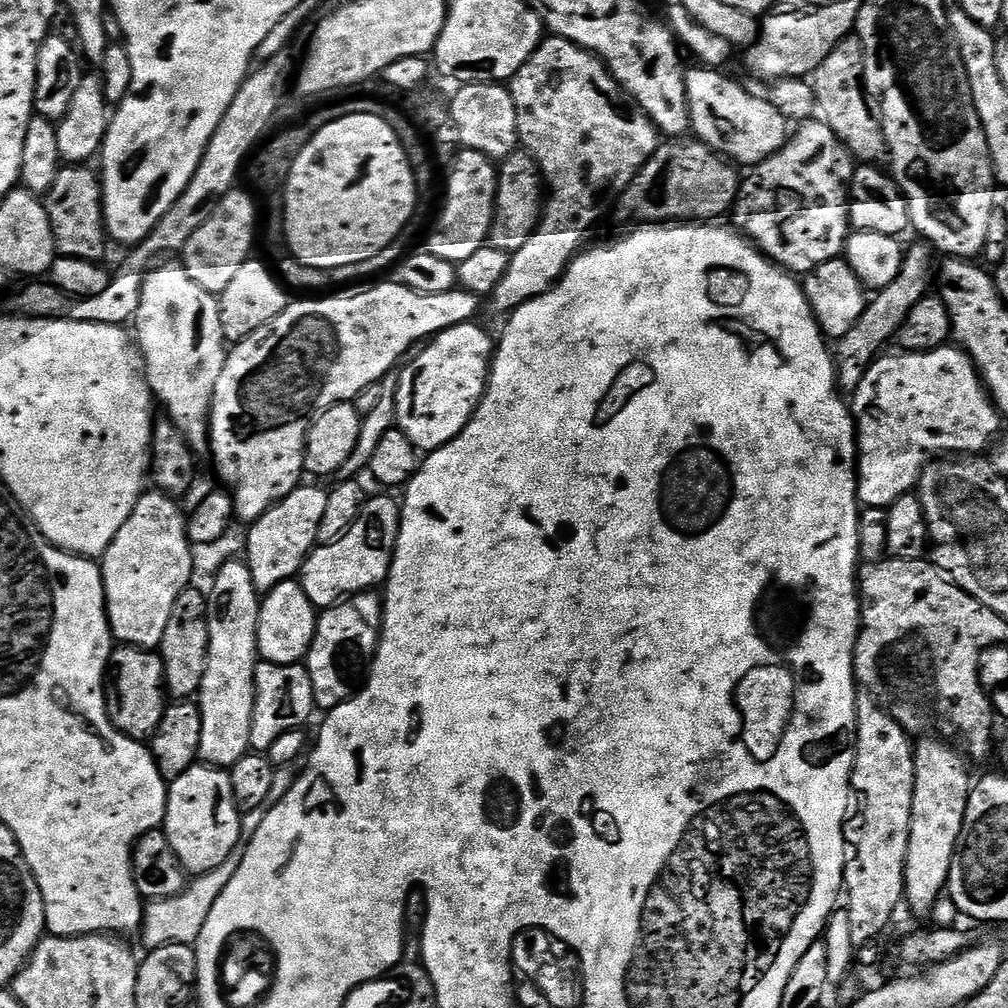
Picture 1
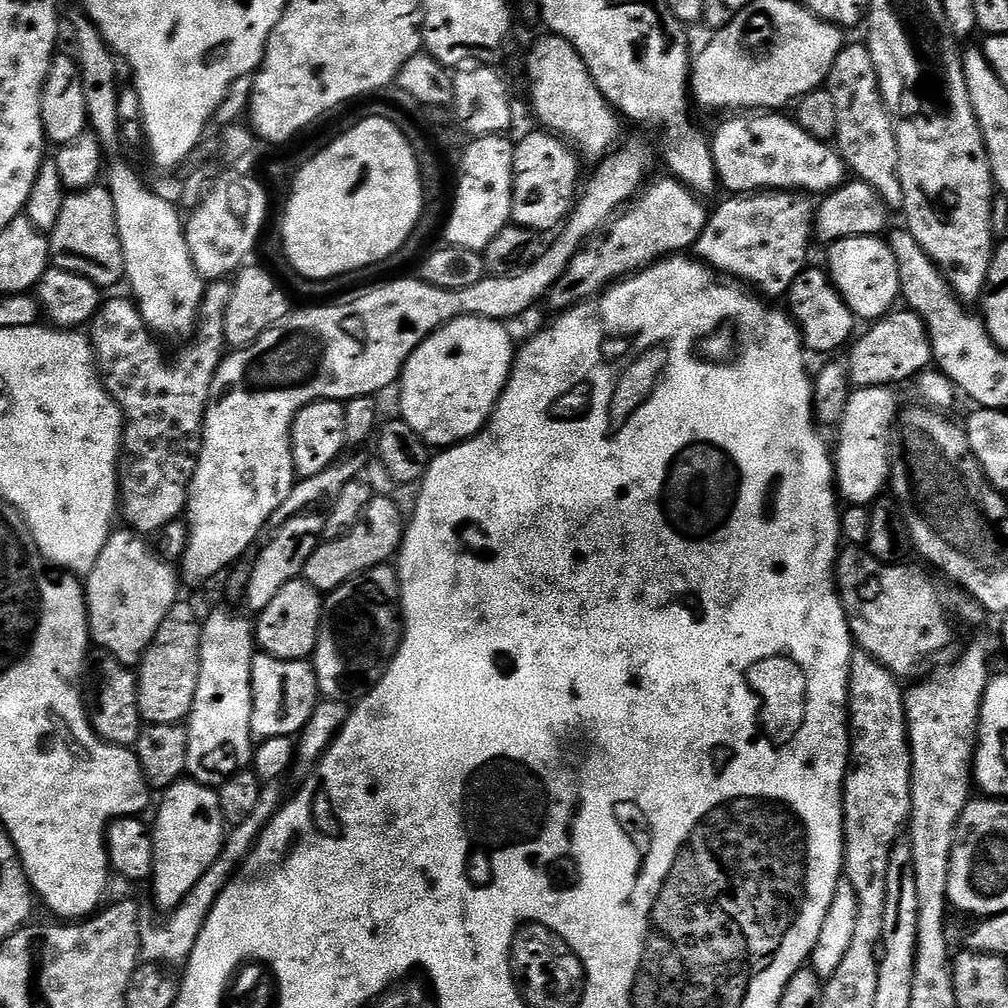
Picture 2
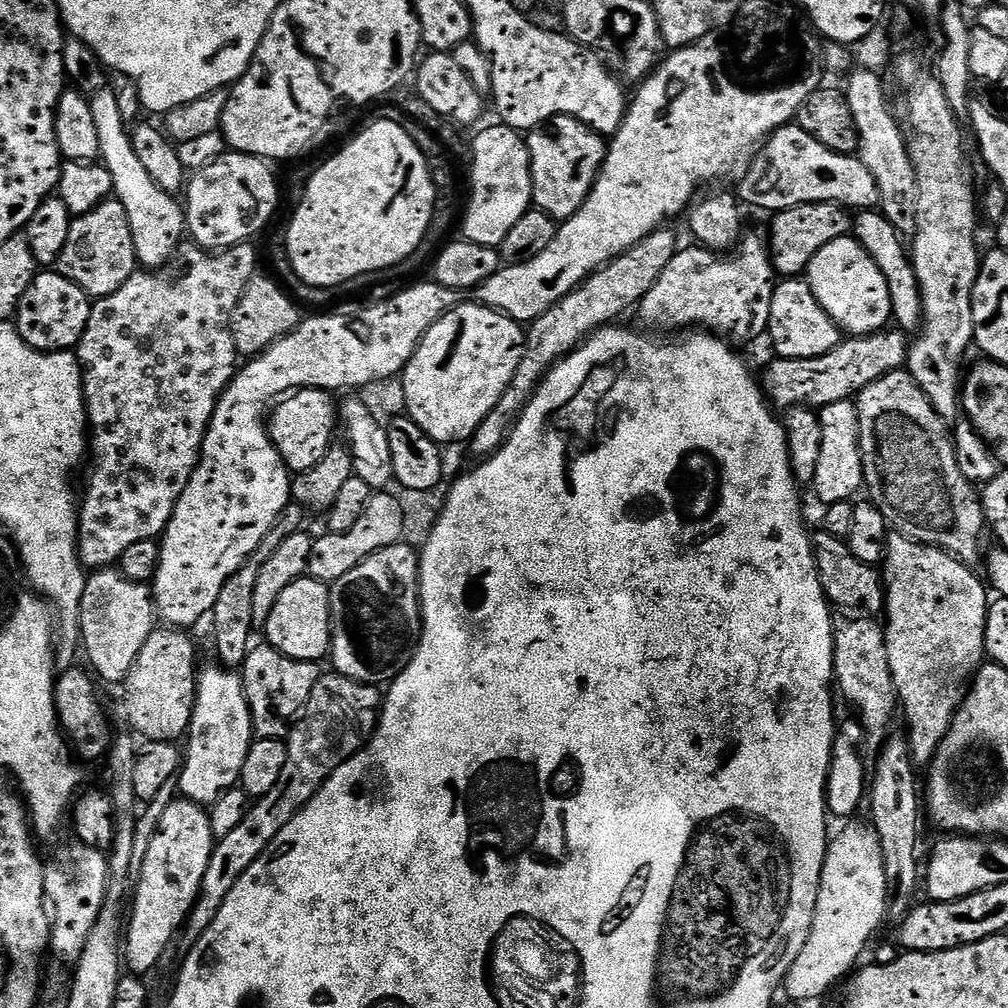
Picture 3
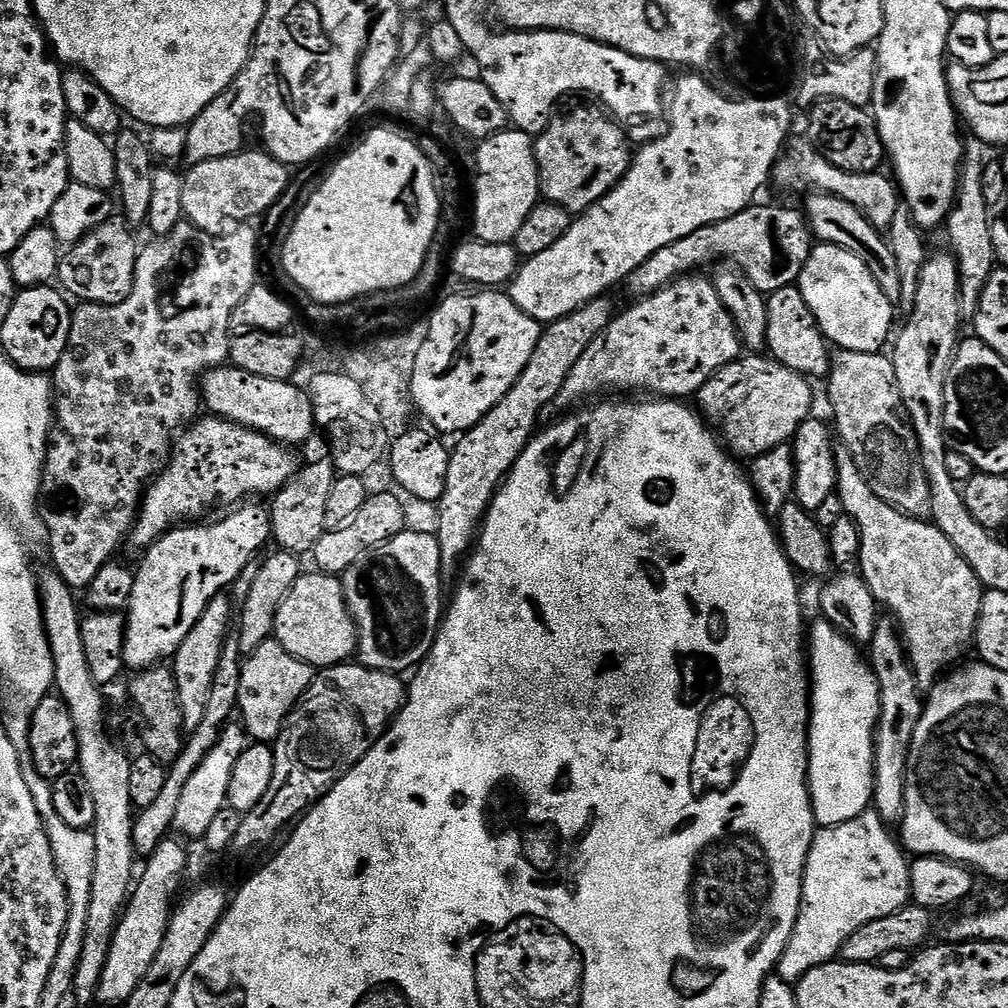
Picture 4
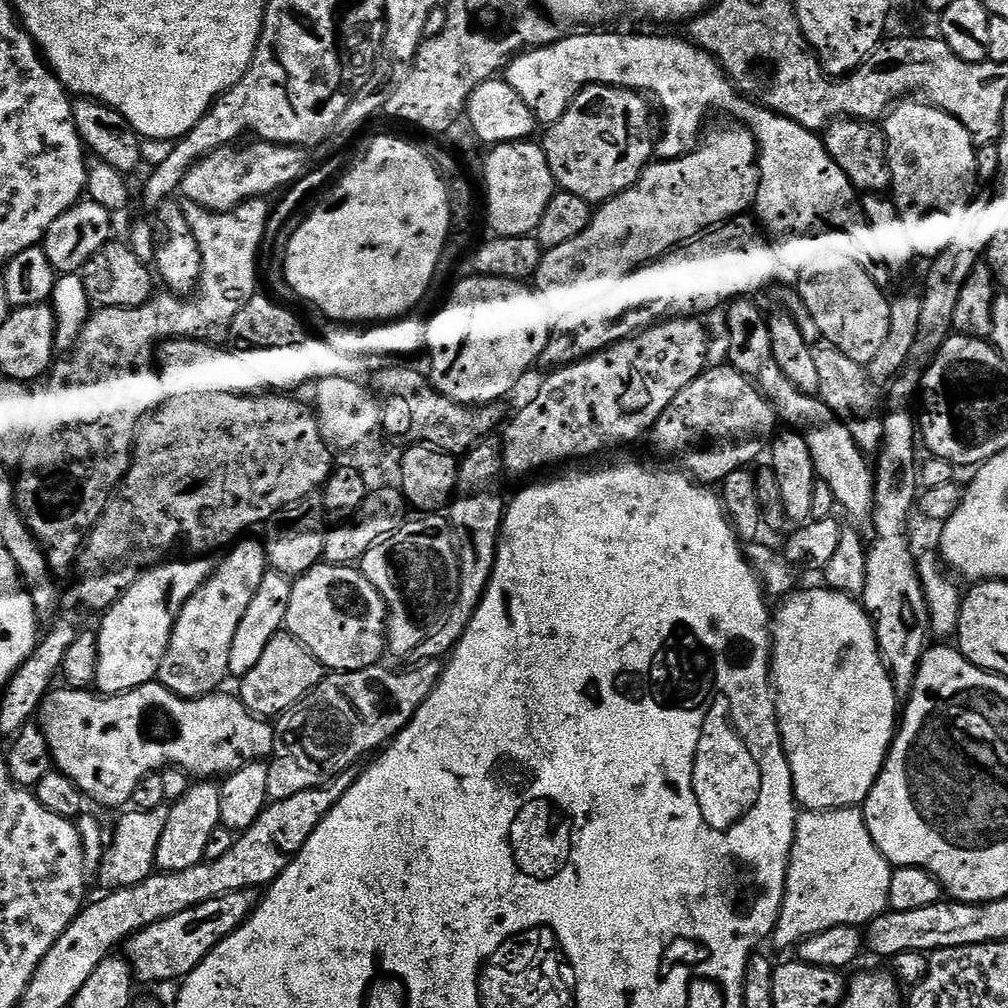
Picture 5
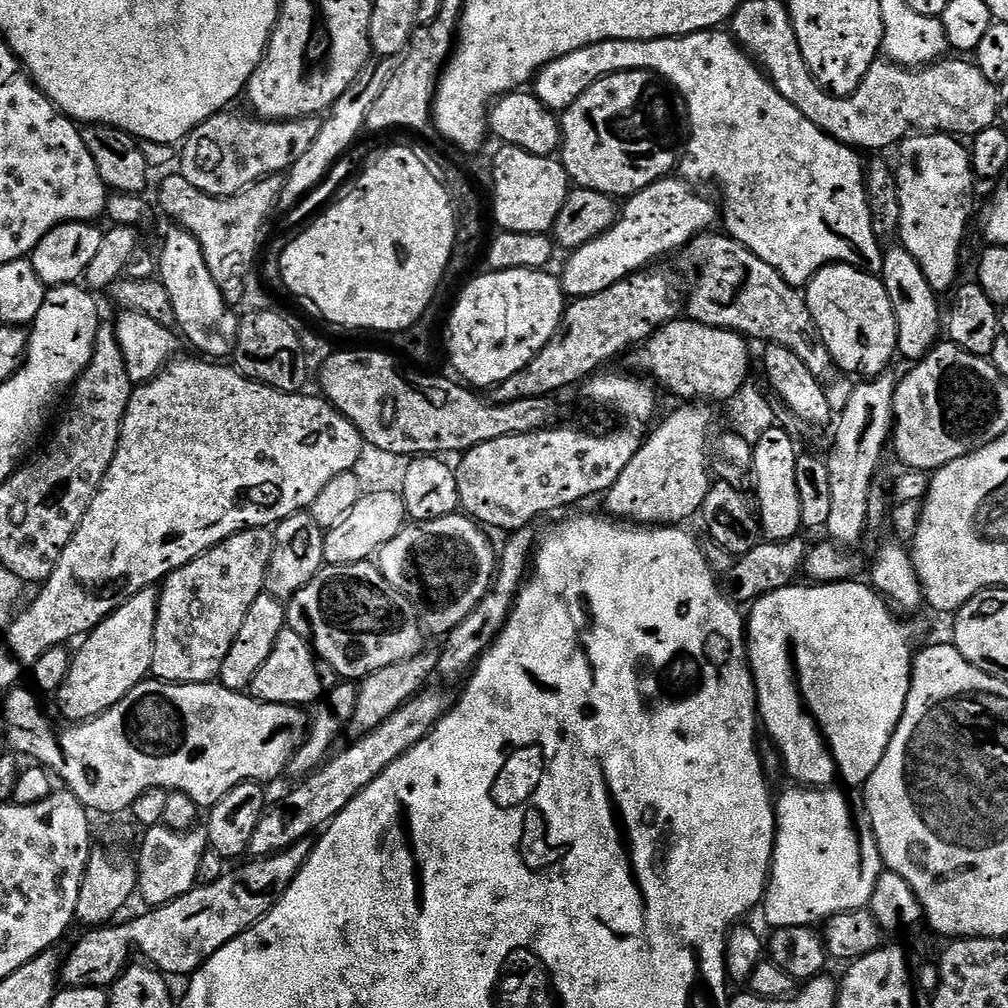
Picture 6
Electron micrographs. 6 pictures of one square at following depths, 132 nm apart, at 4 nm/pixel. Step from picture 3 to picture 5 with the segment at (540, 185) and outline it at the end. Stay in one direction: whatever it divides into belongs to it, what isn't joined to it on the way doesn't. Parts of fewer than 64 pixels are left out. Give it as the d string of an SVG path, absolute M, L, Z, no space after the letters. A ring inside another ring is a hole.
M589 84L582 89L542 139L557 189L578 194L578 198L586 198L589 204L599 206L633 188L654 160L652 112L647 103L641 93L628 88Z

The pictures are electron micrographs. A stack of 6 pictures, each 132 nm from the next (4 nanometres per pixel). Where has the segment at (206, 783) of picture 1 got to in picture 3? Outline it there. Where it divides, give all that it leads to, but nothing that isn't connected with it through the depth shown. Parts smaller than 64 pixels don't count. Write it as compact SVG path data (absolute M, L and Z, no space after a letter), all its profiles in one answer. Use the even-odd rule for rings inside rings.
M177 798L170 806L166 806L166 814L162 814L162 822L158 822L154 838L150 838L150 850L146 853L146 862L142 862L142 870L135 881L134 895L130 900L130 915L122 940L122 960L129 973L148 974L144 972L150 971L163 958L168 943L176 936L176 928L185 927L188 915L192 913L192 905L200 897L200 883L206 874L206 866L210 866L213 847L210 818L201 805L193 800Z

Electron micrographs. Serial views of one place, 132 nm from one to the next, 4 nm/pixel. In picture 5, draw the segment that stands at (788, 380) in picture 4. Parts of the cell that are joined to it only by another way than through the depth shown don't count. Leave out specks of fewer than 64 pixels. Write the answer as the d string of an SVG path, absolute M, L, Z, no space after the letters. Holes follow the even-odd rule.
M731 366L724 368L705 367L686 390L681 390L678 398L662 410L662 418L652 427L650 439L652 444L664 456L677 456L680 459L679 467L693 480L705 485L716 486L726 479L734 470L748 468L755 465L760 455L765 455L777 431L778 421L776 411L770 402L762 395L742 373Z

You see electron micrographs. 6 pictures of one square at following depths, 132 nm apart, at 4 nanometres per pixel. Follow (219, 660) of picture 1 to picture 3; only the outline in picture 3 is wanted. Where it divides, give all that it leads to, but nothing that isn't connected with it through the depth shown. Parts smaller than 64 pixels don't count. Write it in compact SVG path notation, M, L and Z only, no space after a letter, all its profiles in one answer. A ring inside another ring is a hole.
M215 666L216 668L204 668L199 669L197 678L196 678L196 705L194 706L194 714L192 715L192 721L188 727L186 733L186 741L188 740L188 748L186 744L186 751L182 756L182 767L178 773L178 779L180 782L180 791L179 795L186 800L193 800L194 803L201 806L210 806L218 798L222 798L222 794L227 788L234 788L239 785L240 775L242 774L242 762L246 762L246 754L250 750L252 741L254 739L254 733L252 731L252 715L248 709L248 699L244 693L244 681L233 669L226 668L223 666Z

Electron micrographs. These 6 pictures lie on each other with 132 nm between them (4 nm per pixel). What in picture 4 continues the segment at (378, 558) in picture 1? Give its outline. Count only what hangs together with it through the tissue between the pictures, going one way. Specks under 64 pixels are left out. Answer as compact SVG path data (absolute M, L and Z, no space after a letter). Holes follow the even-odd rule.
M376 492L369 495L366 506L358 510L358 518L354 518L346 526L325 530L318 538L317 544L313 546L310 556L316 559L315 567L321 572L327 572L330 576L339 577L358 558L362 558L370 549L377 548L380 544L385 544L390 538L394 538L400 532L405 531L405 515L402 514L401 503L398 495L393 492Z

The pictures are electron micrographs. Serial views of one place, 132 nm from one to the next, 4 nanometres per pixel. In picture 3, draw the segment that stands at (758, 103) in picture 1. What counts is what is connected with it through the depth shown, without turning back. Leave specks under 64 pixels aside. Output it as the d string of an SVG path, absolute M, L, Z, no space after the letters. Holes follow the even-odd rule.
M795 122L785 124L764 141L760 151L752 160L750 170L738 181L738 196L747 207L749 204L752 208L765 208L768 214L784 212L788 208L814 202L843 204L849 210L872 210L880 203L878 186L874 183L874 177L870 175L870 170L866 170L866 166L862 166L859 155L835 152L822 146L822 142L818 142L818 138L814 138L809 132L802 130L800 125Z

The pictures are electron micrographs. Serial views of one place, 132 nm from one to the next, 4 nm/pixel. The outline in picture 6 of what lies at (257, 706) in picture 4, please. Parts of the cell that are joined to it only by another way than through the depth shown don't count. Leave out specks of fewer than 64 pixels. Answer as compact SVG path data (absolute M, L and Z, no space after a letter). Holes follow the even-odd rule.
M284 627L278 634L278 642L274 642L274 650L270 650L270 658L262 662L262 670L254 678L250 689L257 700L265 700L268 704L294 704L312 706L324 699L329 688L333 687L334 673L312 647L309 640L302 638L293 628Z

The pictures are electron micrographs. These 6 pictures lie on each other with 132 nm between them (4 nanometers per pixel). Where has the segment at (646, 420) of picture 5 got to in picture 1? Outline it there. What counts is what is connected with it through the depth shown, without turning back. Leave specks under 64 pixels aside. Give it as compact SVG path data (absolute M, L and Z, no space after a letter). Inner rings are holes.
M818 118L801 123L790 143L766 162L756 165L743 177L740 194L732 206L730 220L743 235L751 238L765 256L793 274L806 274L822 262L837 259L845 251L850 235L848 201L852 176L858 167L848 147Z

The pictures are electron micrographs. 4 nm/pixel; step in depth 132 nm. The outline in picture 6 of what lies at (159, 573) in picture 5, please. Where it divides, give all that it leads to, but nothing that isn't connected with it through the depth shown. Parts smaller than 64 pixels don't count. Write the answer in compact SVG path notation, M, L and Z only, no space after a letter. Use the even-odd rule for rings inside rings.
M155 587L144 588L138 594L134 594L129 600L112 611L102 623L83 637L81 646L72 656L72 665L66 676L66 682L62 682L58 699L60 708L64 711L65 721L83 722L101 716L106 710L110 710L134 686L138 686L143 680L149 679L152 671L152 659L154 658L154 630L156 629L156 611L160 605L160 598Z

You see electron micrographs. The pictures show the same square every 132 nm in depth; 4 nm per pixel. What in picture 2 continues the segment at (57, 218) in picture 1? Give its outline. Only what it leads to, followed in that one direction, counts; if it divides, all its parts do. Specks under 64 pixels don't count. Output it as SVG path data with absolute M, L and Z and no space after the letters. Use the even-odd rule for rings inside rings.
M93 186L84 188L81 192L68 192L65 195L62 214L58 214L58 222L48 236L48 254L55 267L66 270L70 274L78 274L94 282L101 290L112 288L119 280L121 283L125 279L122 242L118 234L118 218L114 210L114 198L108 192L107 187Z

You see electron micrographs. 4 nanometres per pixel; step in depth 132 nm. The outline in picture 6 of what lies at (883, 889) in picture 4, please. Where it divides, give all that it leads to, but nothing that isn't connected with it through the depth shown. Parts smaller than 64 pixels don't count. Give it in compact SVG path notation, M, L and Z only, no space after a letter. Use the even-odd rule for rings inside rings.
M792 786L779 793L776 805L776 845L772 855L772 870L768 891L764 893L762 909L769 929L782 926L816 926L829 916L871 905L874 886L882 871L880 851L871 831L856 825L848 800L832 786Z

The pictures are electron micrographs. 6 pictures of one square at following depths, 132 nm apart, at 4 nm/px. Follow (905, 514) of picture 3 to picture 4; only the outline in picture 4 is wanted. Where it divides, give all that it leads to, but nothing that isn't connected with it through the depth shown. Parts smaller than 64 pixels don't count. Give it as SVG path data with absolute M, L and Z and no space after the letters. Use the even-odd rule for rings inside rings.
M845 348L833 351L831 355L832 368L826 383L839 443L847 448L862 478L866 478L870 490L874 490L882 502L908 516L931 517L930 482L922 470L918 438L904 411L891 359L883 351L851 352Z

